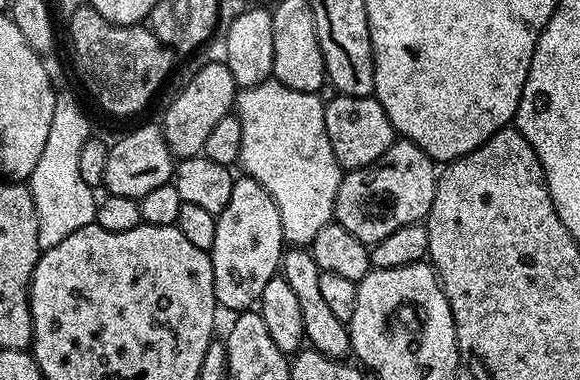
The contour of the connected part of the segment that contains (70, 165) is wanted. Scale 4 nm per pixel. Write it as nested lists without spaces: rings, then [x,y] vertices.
[[[56,92],[53,107],[53,123],[49,127],[49,139],[45,139],[45,151],[37,159],[29,178],[29,188],[39,220],[37,239],[40,250],[57,247],[61,239],[69,239],[73,231],[95,224],[96,190],[79,178],[77,159],[81,159],[81,147],[85,147],[87,138],[93,129],[79,106],[79,101],[71,93]]]

